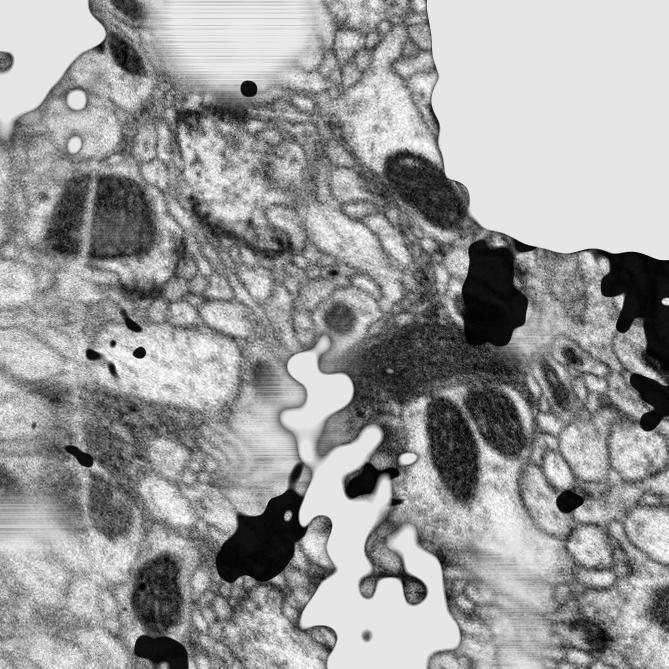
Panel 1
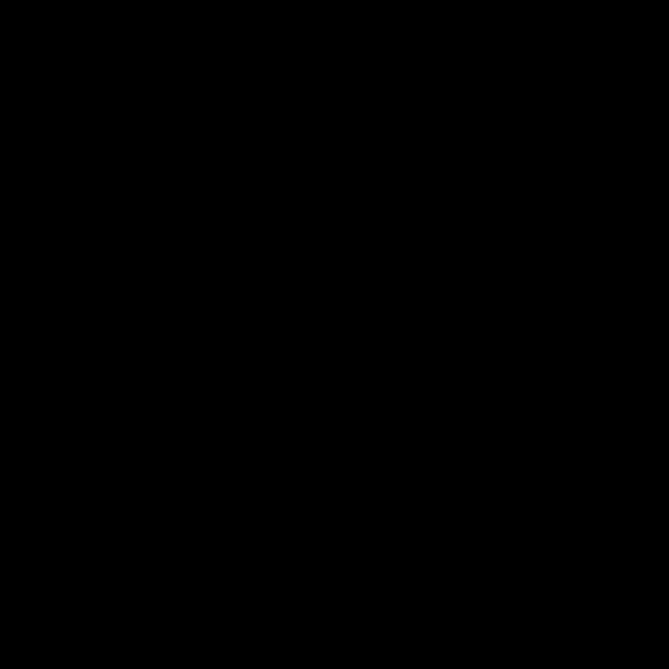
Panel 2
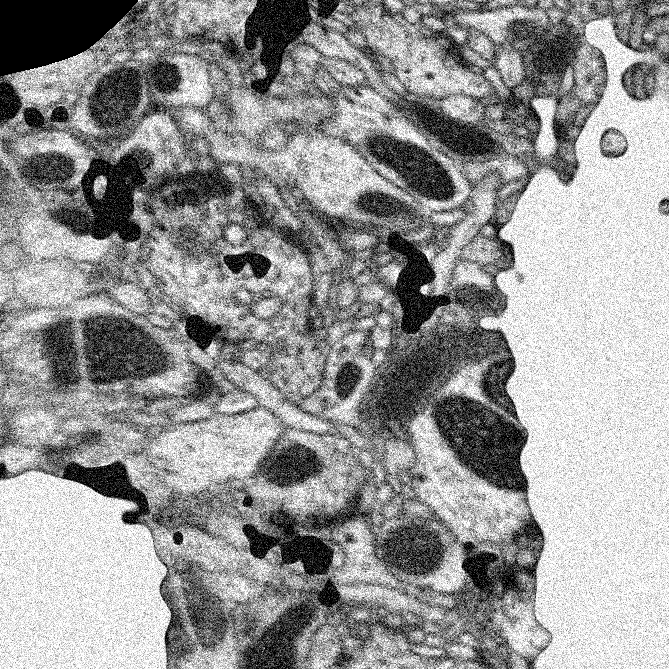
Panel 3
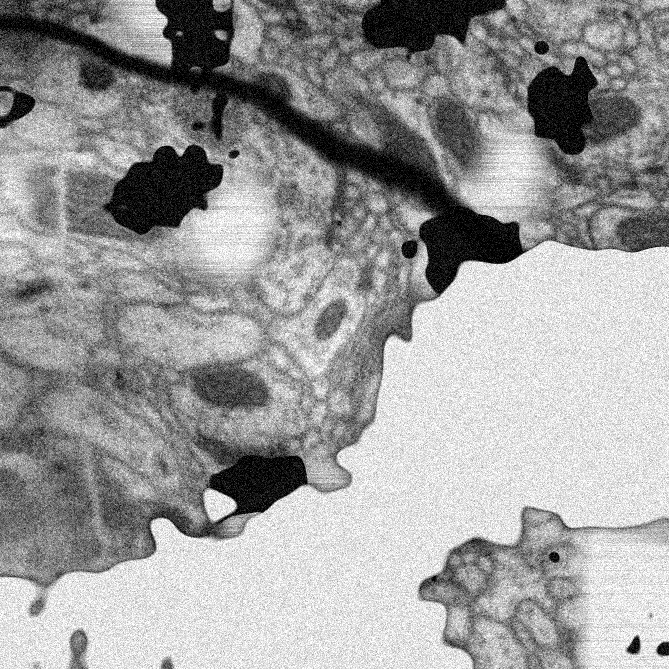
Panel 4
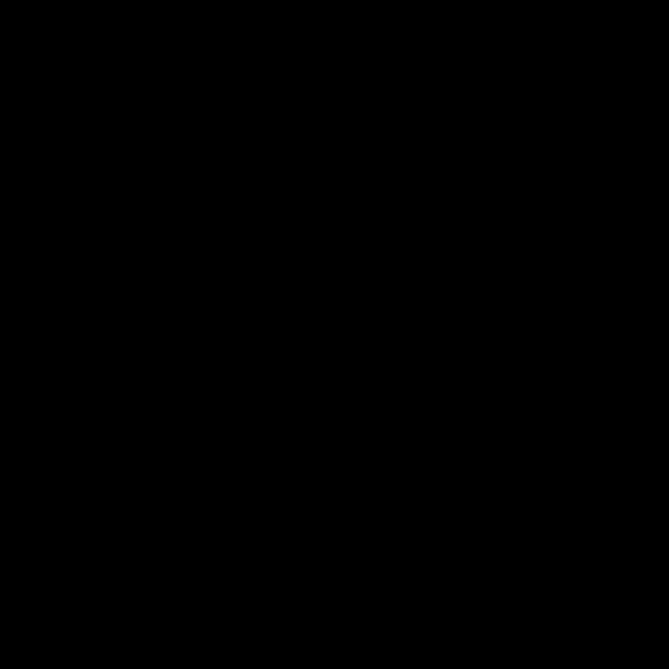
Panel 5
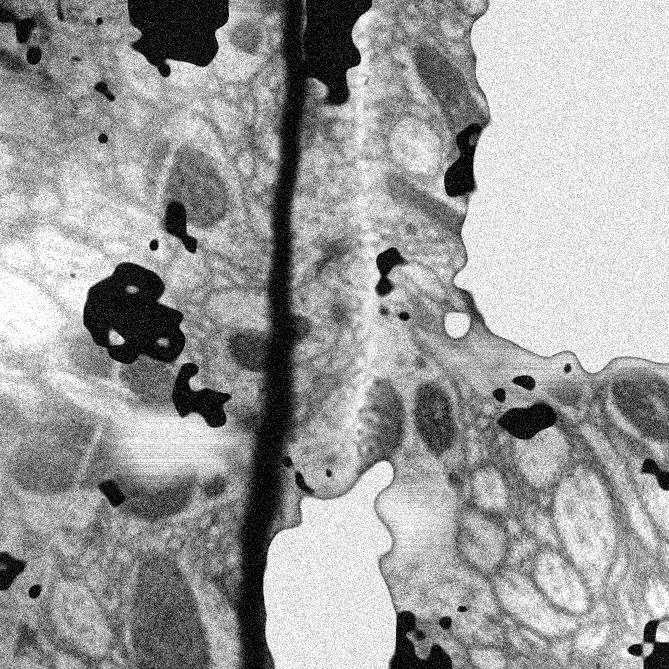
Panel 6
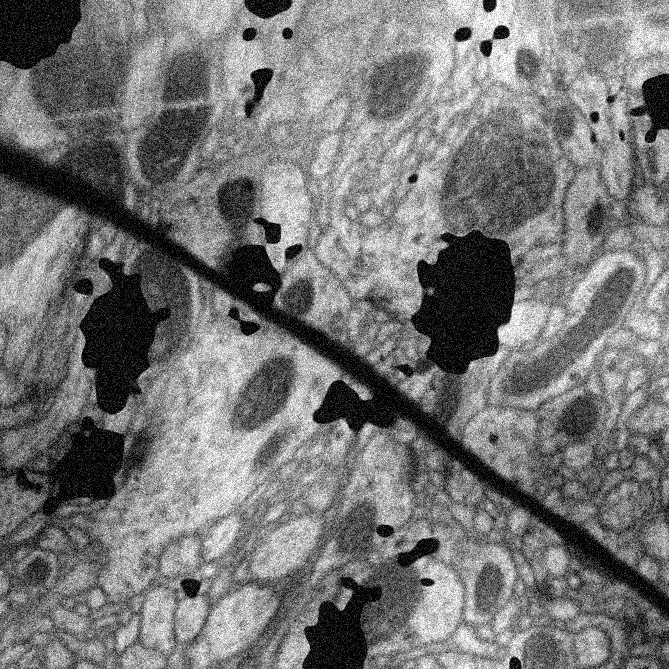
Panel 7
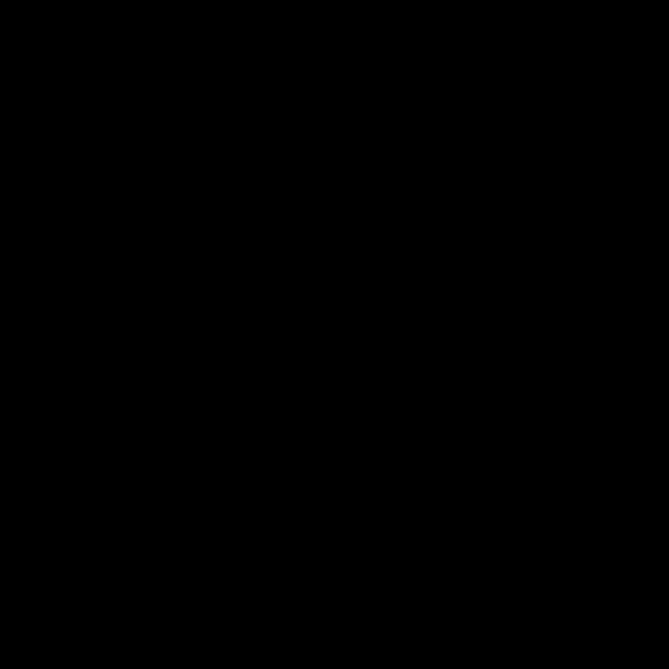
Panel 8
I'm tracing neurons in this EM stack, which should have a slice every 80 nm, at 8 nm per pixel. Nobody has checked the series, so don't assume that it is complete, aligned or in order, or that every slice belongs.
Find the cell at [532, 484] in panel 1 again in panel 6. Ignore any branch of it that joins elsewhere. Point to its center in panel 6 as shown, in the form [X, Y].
[484, 540]

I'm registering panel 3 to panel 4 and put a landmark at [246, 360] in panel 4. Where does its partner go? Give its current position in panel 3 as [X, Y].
[287, 439]

